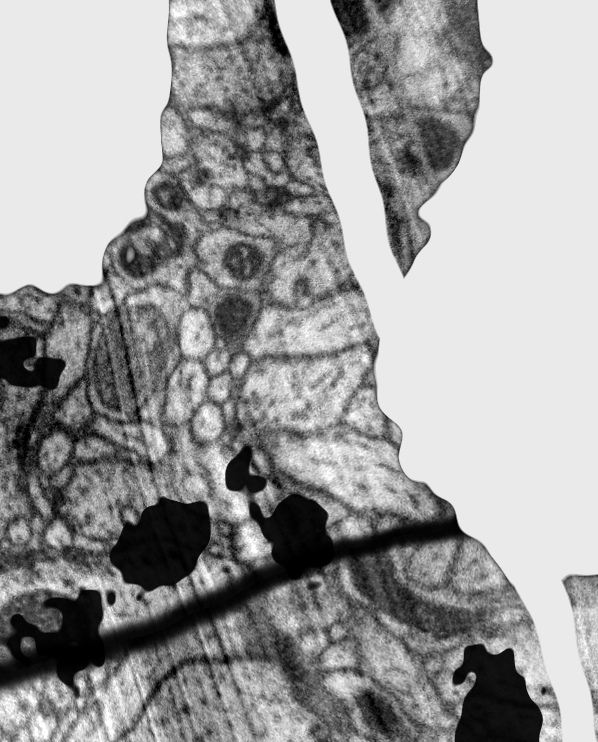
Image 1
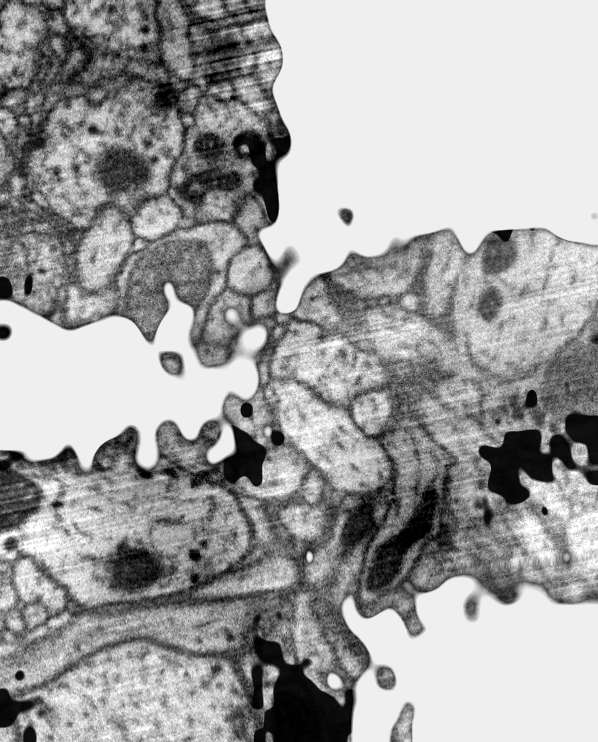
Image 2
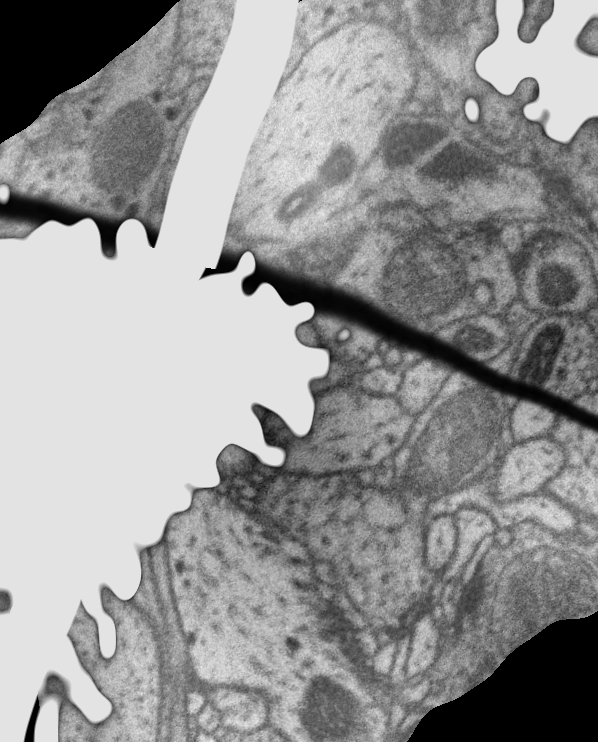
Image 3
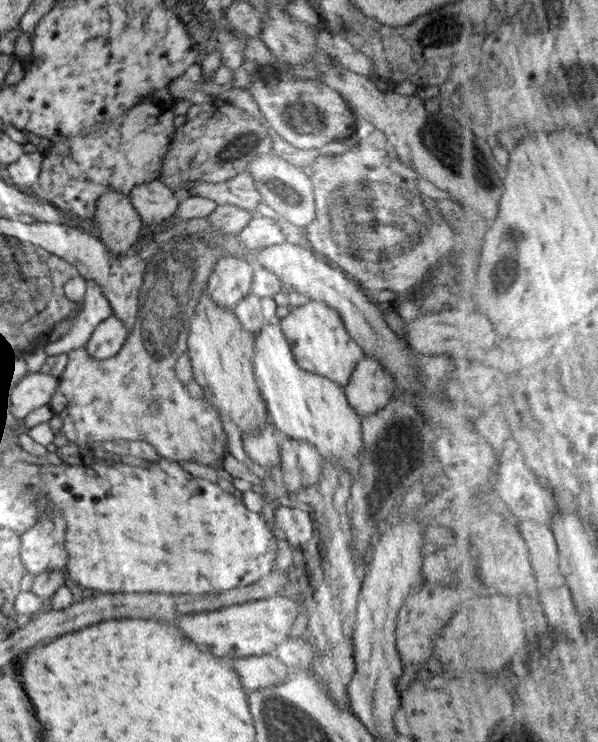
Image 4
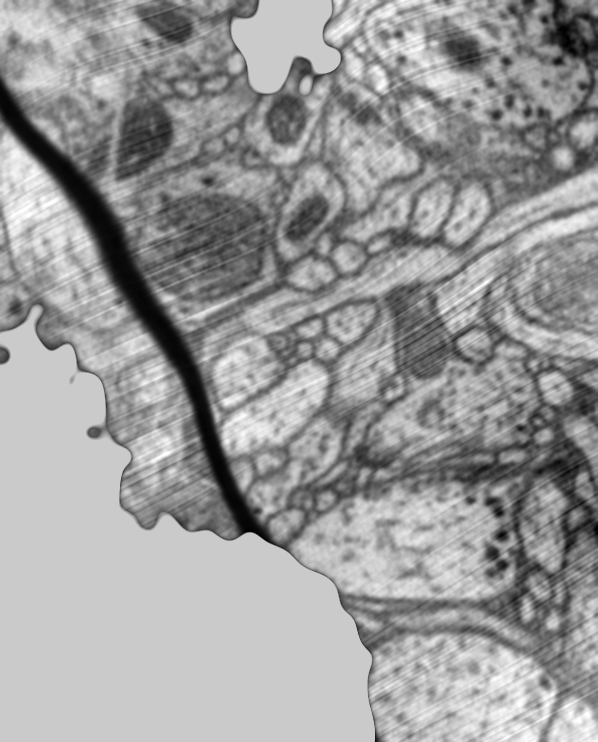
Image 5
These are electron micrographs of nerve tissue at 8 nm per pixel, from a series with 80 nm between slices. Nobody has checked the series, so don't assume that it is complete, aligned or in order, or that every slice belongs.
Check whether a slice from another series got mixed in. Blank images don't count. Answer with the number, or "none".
none

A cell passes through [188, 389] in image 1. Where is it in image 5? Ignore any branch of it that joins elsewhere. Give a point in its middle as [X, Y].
[350, 323]

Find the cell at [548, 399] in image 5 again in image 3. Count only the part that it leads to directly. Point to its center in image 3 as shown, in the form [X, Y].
[424, 652]

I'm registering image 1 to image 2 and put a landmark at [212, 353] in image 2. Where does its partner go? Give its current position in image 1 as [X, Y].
[182, 421]

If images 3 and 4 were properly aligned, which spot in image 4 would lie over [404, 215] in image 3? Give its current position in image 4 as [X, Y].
[440, 208]

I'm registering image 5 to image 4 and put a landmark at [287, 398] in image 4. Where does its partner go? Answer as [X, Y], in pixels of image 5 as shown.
[287, 421]

